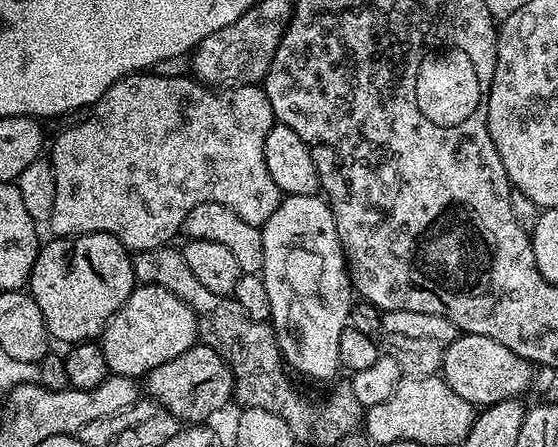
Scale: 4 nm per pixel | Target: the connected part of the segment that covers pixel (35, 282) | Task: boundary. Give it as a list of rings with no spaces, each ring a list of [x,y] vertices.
[[[108,233],[55,237],[35,257],[29,292],[44,313],[47,332],[56,341],[78,343],[98,338],[103,326],[129,299],[137,278],[132,254]]]

